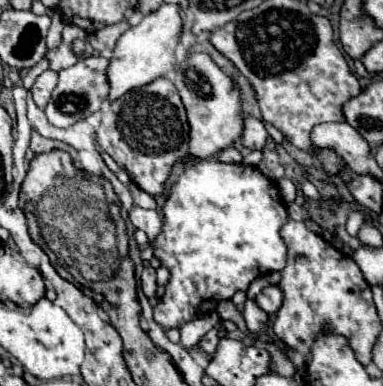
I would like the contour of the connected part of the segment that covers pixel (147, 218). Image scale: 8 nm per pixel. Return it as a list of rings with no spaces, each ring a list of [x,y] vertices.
[[[134,205],[128,213],[130,221],[134,227],[146,231],[148,235],[148,241],[152,241],[158,233],[160,233],[160,227],[162,227],[162,219],[160,219],[160,213],[154,211],[154,209],[142,209],[138,205]]]

